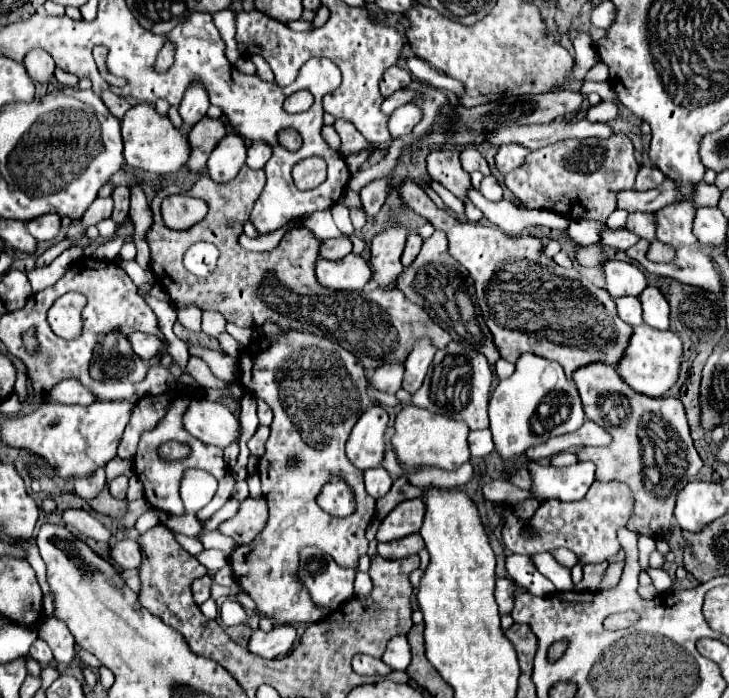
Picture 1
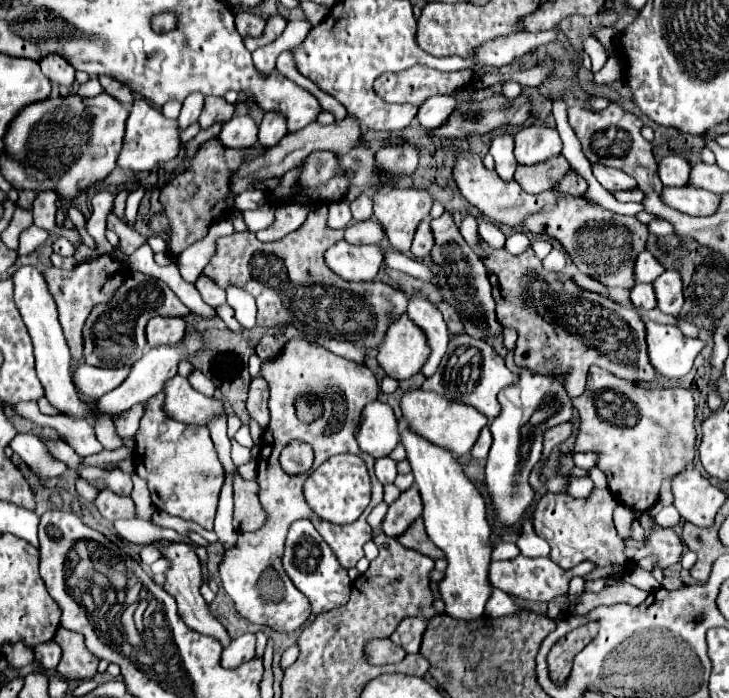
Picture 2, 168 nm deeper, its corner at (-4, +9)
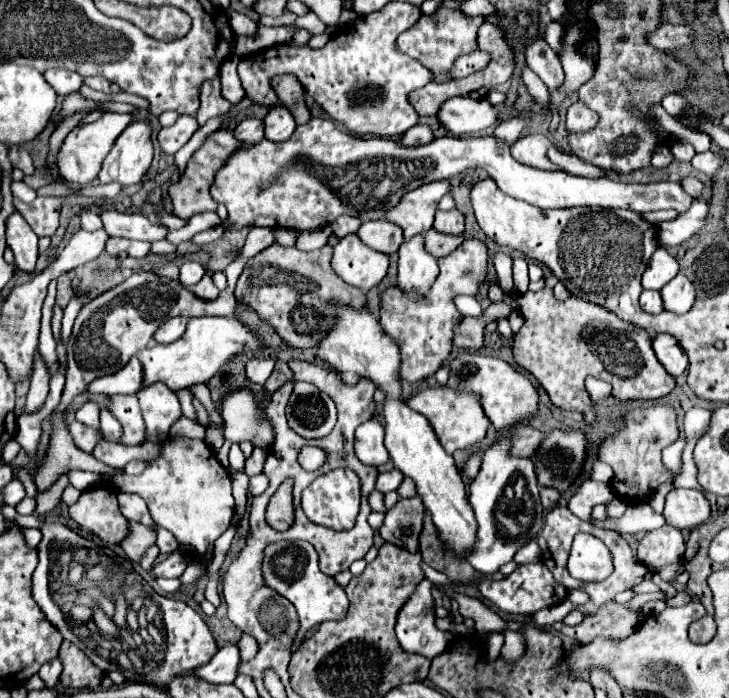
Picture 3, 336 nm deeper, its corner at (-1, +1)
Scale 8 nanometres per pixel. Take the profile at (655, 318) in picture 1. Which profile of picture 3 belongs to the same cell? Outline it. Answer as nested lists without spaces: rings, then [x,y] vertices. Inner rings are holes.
[[[678,274],[672,282],[662,288],[662,300],[666,310],[674,314],[686,314],[696,300],[696,290],[684,274]]]

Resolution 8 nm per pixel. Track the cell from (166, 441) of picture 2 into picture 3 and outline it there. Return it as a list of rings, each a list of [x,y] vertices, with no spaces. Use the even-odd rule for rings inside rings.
[[[170,438],[158,460],[150,462],[140,476],[112,478],[116,490],[138,494],[146,500],[152,520],[174,534],[178,544],[196,548],[206,560],[212,558],[214,540],[230,526],[234,516],[232,482],[228,470],[216,460],[204,440]]]

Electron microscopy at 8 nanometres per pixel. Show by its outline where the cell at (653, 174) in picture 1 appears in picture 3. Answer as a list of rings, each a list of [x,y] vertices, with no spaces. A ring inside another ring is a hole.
[[[688,176],[688,178],[680,180],[680,184],[684,186],[684,190],[686,190],[690,196],[694,196],[694,198],[700,198],[700,196],[702,196],[704,182],[700,182],[698,178],[692,178],[692,176]]]

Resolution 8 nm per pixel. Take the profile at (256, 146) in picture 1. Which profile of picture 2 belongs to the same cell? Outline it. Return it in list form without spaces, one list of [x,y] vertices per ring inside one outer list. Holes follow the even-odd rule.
[[[265,114],[263,122],[259,124],[259,144],[263,148],[269,148],[271,144],[277,144],[287,134],[287,126],[283,116],[279,114]]]

